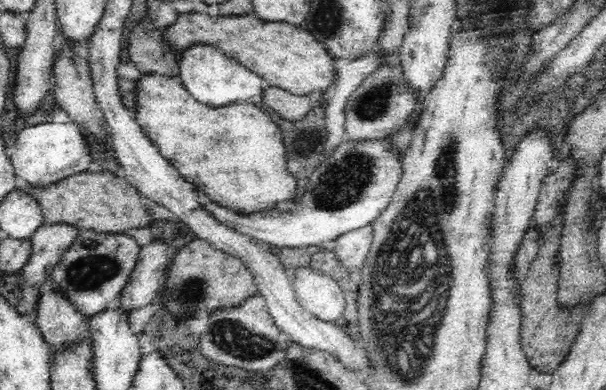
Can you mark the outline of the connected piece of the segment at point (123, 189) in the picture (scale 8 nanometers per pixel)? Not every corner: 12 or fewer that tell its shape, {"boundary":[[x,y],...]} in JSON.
{"boundary":[[109,171],[31,186],[50,224],[119,234],[154,221]]}

